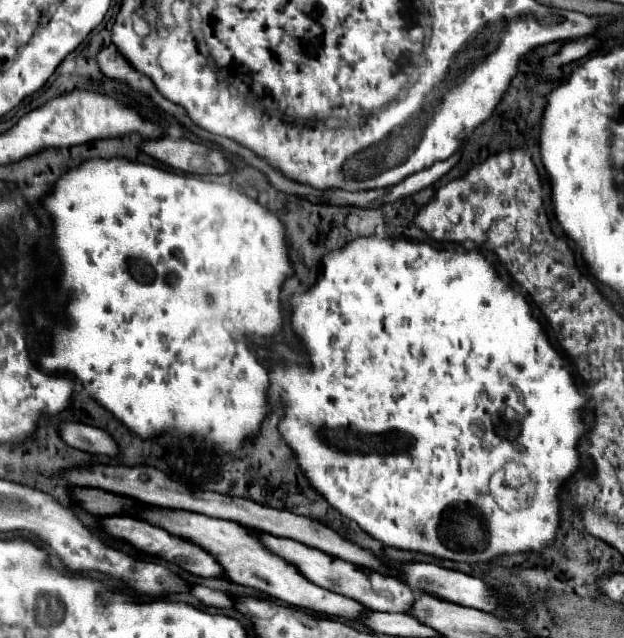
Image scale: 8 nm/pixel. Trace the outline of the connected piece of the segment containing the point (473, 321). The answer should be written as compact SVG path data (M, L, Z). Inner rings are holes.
M373 235L373 237L351 239L349 243L345 243L345 247L323 255L321 265L323 269L315 285L305 293L291 295L289 299L293 309L291 327L301 341L301 349L293 351L283 343L275 343L271 349L259 349L263 357L273 359L273 385L285 409L283 419L279 423L279 433L287 443L287 447L293 451L299 471L307 477L311 487L317 493L321 493L333 509L337 509L347 519L355 521L367 535L371 535L373 539L381 541L387 547L395 547L403 551L419 551L439 559L465 561L465 563L489 563L495 557L515 555L515 553L531 553L531 551L543 553L549 545L553 545L563 525L563 517L559 509L559 489L581 469L579 443L581 443L581 437L585 435L583 415L587 407L587 397L577 385L577 379L573 375L573 369L565 361L565 355L549 341L541 321L533 315L533 307L527 303L527 299L521 293L517 293L507 279L499 277L495 265L481 251L475 251L475 249L447 251L447 249L437 249L423 241L389 239L389 237ZM501 411L509 411L509 413L505 417L497 417L499 421L495 421L491 413L501 413ZM525 467L533 473L533 477L537 479L537 487L541 489L541 495L537 495L537 503L531 503L531 495L535 493L535 481ZM455 503L467 503L485 517L487 545L483 551L451 551L441 543L437 535L441 513Z

